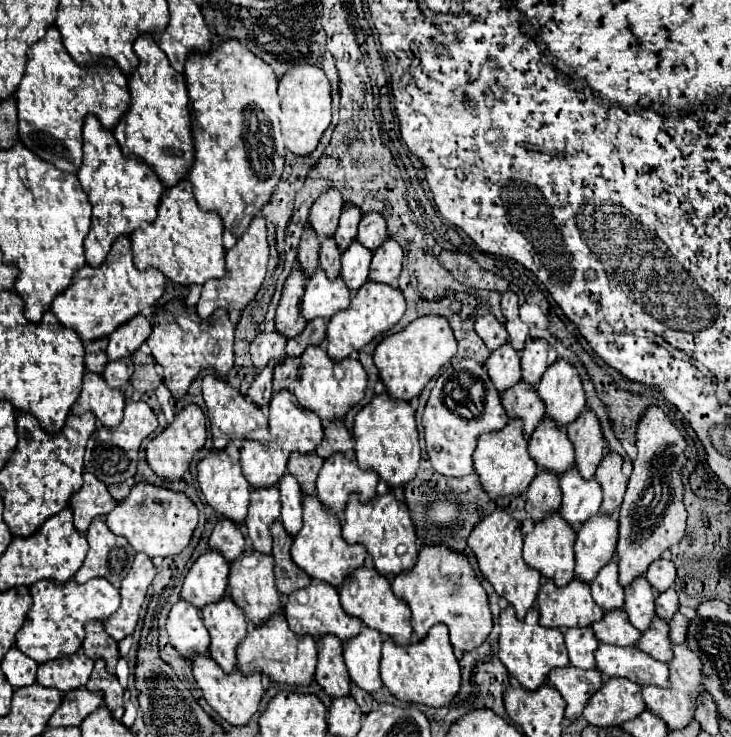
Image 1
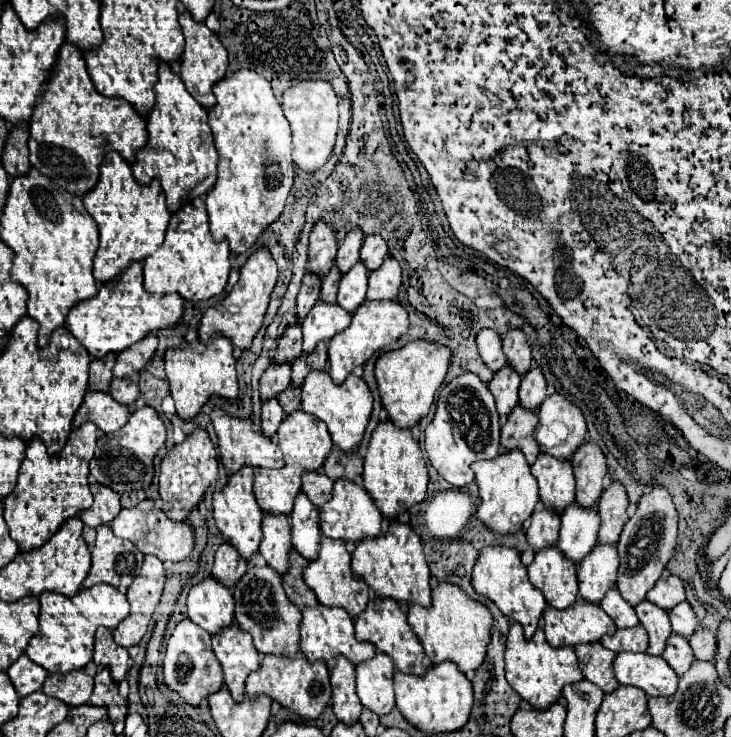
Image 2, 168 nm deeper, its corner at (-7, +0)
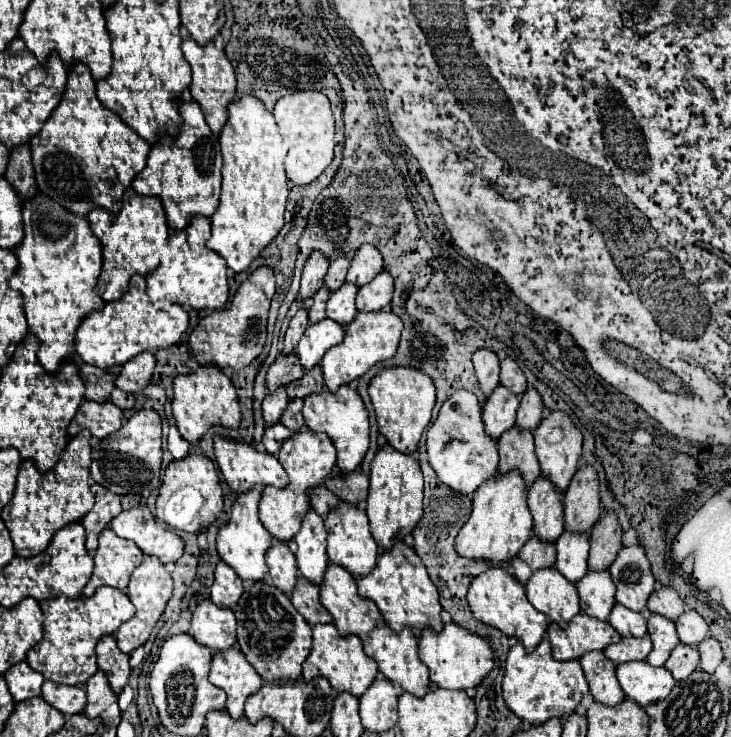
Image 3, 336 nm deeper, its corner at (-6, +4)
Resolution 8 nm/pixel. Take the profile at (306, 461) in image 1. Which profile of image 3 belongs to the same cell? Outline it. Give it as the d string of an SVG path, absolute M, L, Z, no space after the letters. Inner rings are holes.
M316 486L308 490L308 498L310 498L310 506L318 510L320 516L324 516L330 508L334 508L340 502L340 498L334 492L330 492L326 486Z

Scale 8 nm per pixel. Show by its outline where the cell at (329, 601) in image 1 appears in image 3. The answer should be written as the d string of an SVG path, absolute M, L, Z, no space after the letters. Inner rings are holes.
M314 624L312 626L312 650L304 662L304 680L312 680L316 676L324 676L334 690L352 692L356 696L364 694L364 690L372 684L378 674L376 662L364 654L362 640L356 634L340 636L336 626L332 624Z

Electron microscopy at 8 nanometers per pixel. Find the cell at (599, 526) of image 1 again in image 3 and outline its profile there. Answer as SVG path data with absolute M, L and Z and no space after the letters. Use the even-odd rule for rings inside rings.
M588 570L582 580L576 582L580 594L580 608L584 614L598 620L608 620L614 606L614 582L608 570Z

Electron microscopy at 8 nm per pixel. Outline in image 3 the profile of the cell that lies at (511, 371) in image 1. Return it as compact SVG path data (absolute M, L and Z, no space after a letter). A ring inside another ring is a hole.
M498 384L496 390L486 398L482 408L484 424L488 434L492 434L494 440L498 440L504 430L514 426L518 404L520 404L520 398L508 388L504 388L502 384Z

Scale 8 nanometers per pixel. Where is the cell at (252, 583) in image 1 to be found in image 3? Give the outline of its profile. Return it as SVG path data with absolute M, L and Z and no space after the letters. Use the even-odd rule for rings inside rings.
M244 580L244 592L234 608L238 618L238 646L266 682L296 680L312 646L312 626L292 606L290 598L266 580Z

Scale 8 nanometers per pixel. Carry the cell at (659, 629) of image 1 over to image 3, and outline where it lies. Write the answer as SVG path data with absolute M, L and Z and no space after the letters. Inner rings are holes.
M678 644L672 650L672 654L670 654L670 658L666 660L664 666L672 672L672 676L676 680L684 680L698 668L698 662L700 662L700 658L698 658L698 650L694 646Z

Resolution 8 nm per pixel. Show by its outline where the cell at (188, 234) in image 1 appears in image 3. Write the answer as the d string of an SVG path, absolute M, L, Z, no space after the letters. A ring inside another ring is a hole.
M194 216L186 228L172 230L158 268L154 268L146 276L148 284L148 298L150 302L160 308L168 310L170 304L182 304L196 310L204 308L222 308L228 300L228 266L218 252L206 248L206 240L210 238L210 218Z

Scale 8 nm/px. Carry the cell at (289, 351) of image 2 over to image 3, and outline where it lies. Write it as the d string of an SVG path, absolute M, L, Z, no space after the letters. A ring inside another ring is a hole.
M294 352L292 354L278 354L278 358L270 364L268 374L266 374L268 390L272 392L280 384L288 384L290 380L296 380L302 372L304 372L304 368Z

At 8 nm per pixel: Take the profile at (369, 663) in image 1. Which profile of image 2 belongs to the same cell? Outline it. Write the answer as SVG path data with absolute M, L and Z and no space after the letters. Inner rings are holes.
M379 652L375 658L357 666L357 696L377 716L387 716L395 708L393 674L393 662Z

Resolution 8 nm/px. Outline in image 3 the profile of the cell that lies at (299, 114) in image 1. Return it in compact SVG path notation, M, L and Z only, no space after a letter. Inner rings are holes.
M296 90L280 98L274 106L274 118L280 132L286 136L290 150L286 156L286 174L294 184L310 184L332 162L334 150L334 112L330 100L316 90Z

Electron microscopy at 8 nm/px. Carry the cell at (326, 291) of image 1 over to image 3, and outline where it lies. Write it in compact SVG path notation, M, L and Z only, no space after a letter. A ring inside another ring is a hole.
M324 318L320 322L314 322L306 328L302 340L298 342L296 346L296 354L302 362L304 368L312 368L314 364L318 364L324 356L324 352L342 342L344 338L344 326L330 320L330 318Z

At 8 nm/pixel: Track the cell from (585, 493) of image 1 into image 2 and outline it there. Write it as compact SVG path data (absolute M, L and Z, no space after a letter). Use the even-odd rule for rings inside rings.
M577 502L569 506L569 510L561 516L561 536L557 548L563 552L567 560L579 564L589 550L597 544L599 530L599 514L593 508L581 508Z

